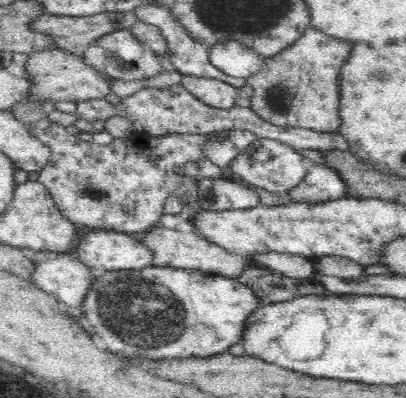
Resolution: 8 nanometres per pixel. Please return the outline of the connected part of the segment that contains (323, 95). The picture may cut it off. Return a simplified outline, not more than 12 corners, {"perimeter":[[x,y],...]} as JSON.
{"perimeter":[[308,30],[262,59],[252,111],[338,133],[342,40]]}

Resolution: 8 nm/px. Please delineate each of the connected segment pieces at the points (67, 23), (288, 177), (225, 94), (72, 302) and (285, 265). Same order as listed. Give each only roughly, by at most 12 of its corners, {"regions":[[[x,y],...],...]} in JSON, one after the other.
{"regions":[[[133,11],[59,17],[41,13],[30,30],[52,49],[80,55],[92,40],[138,22]],[[257,138],[226,166],[229,178],[283,195],[308,169],[279,140]],[[182,75],[208,106],[228,110],[238,87],[216,78]],[[36,251],[30,281],[78,309],[92,276],[69,252]],[[264,254],[252,263],[292,278],[315,271],[298,254]]]}

